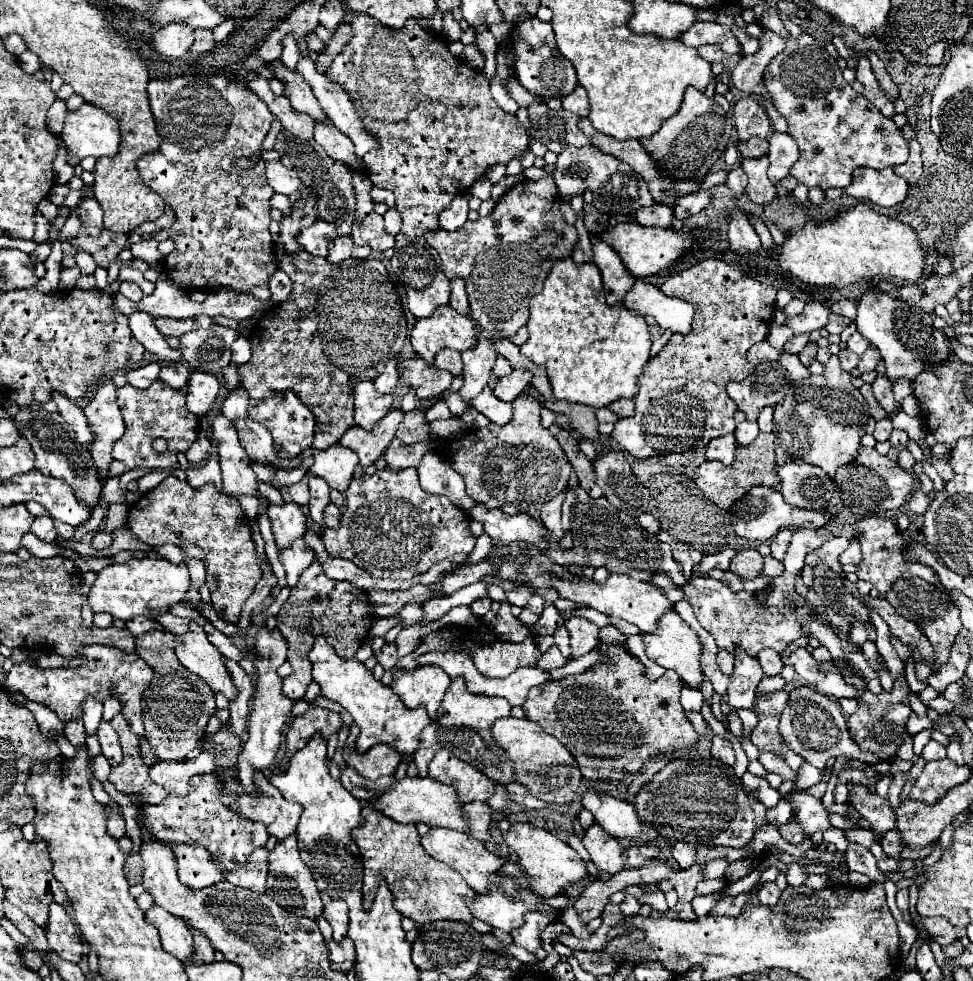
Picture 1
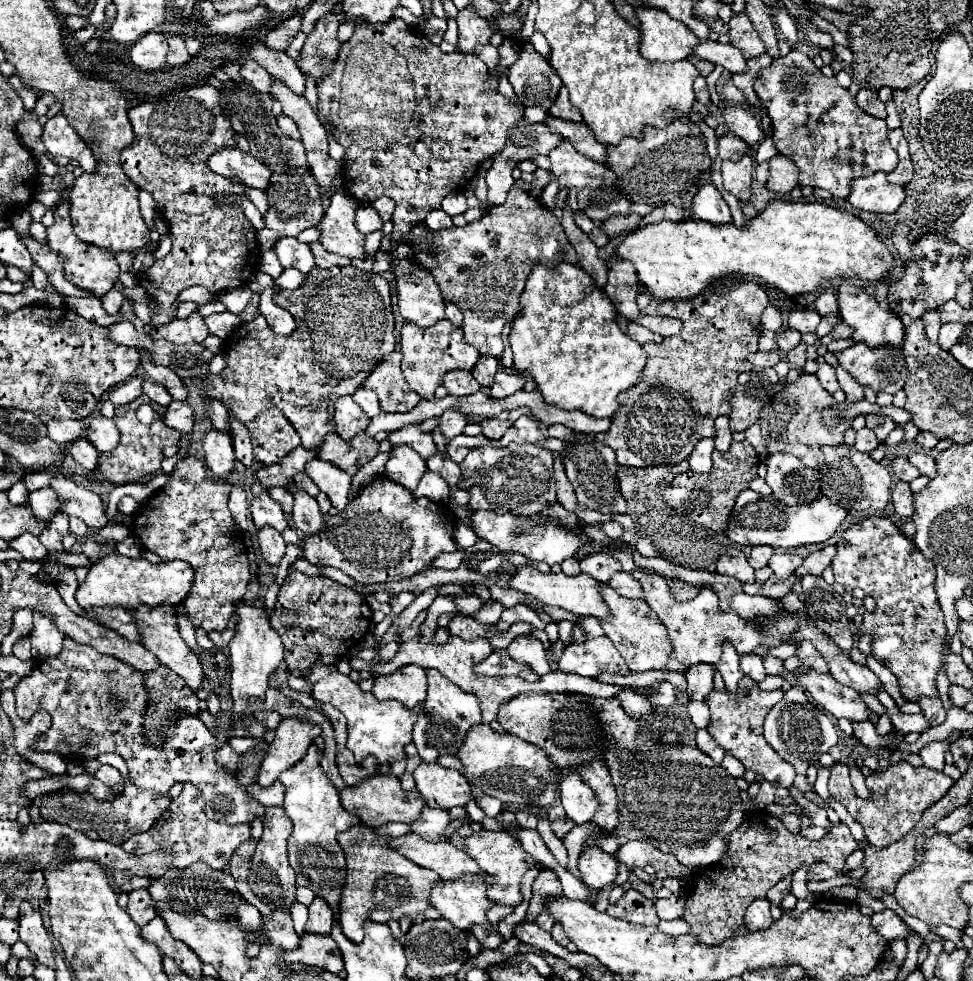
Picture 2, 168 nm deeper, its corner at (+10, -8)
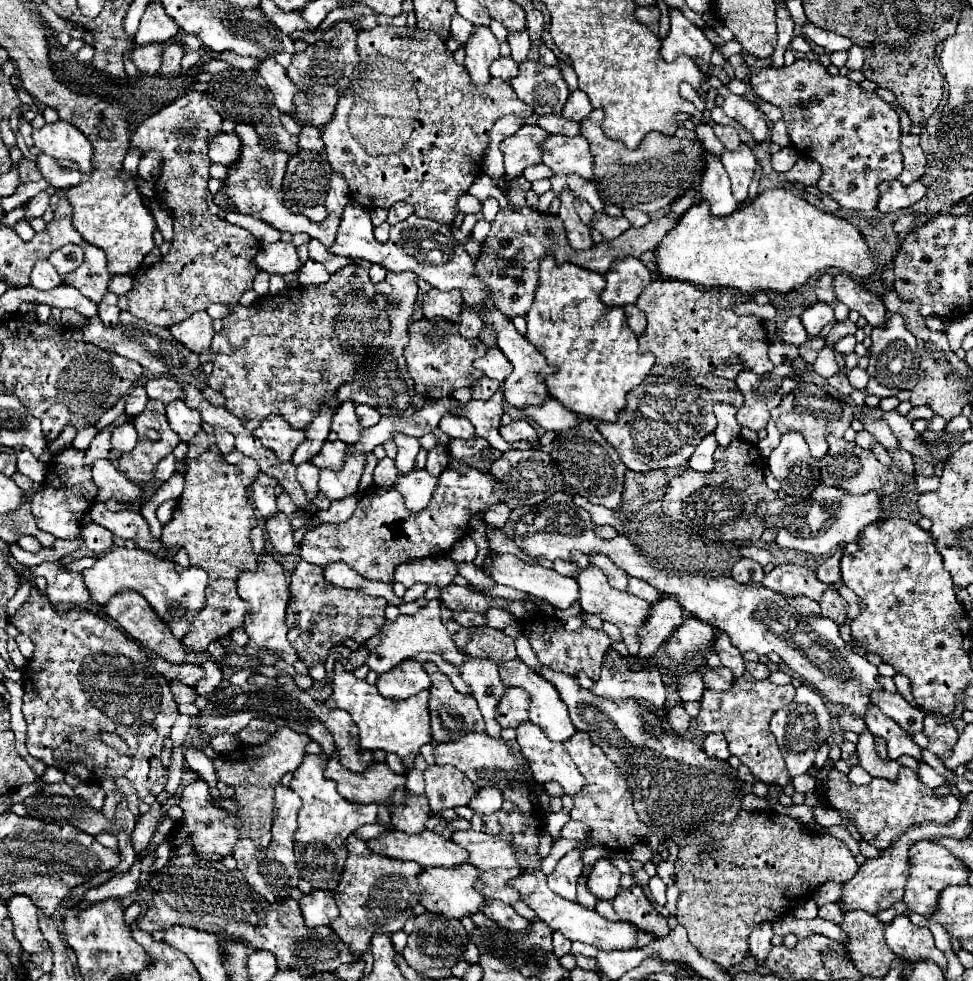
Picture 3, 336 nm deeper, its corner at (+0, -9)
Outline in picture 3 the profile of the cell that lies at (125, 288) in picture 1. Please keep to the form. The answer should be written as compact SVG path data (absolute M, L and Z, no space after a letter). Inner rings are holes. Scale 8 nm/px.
M108 292L104 296L104 300L98 304L98 316L106 326L116 326L118 324L118 316L120 316L120 308L118 308L118 296Z

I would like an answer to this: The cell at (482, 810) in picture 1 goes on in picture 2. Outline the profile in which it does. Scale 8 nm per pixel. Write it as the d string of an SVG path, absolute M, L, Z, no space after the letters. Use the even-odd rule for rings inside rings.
M424 807L420 813L420 819L410 823L410 831L428 841L446 841L444 831L448 823L450 823L450 815L446 811Z

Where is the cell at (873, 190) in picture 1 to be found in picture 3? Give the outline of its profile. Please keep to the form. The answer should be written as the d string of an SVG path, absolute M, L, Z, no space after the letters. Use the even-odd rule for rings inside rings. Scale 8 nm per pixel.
M898 180L882 182L878 186L878 190L880 190L880 200L878 200L876 208L884 214L894 214L898 210L904 210L904 208L916 204L926 194L926 186L922 182L902 186Z

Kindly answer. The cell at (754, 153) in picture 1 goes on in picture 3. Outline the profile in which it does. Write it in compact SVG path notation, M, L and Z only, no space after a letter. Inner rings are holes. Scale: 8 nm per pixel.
M714 124L714 132L716 136L720 138L720 142L726 146L726 150L734 150L738 148L742 142L740 142L740 136L738 136L738 130L732 128L732 126L720 126L720 124Z

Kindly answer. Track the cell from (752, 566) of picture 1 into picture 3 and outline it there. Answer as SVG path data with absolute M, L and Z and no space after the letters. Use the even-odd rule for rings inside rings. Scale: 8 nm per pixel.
M740 558L734 568L732 568L732 578L738 580L740 584L750 584L750 582L762 582L764 570L758 562L750 558Z

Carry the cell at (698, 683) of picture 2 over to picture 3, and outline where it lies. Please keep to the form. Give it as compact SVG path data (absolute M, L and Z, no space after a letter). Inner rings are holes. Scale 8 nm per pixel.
M692 672L678 682L678 694L682 700L702 700L702 692L706 690L706 684L700 676L700 672Z

